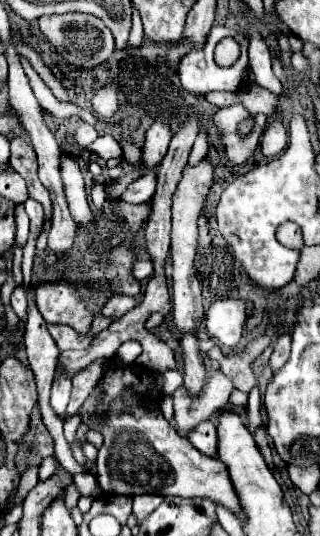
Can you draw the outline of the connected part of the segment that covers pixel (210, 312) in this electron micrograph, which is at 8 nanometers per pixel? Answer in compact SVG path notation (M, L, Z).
M220 298L206 310L206 328L210 336L218 340L224 348L232 350L238 346L240 332L244 326L244 308L238 298Z

